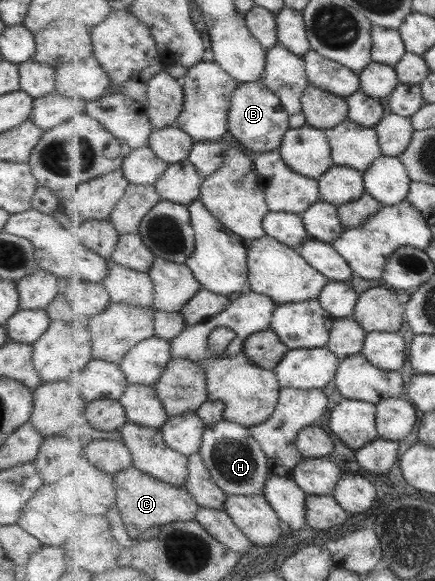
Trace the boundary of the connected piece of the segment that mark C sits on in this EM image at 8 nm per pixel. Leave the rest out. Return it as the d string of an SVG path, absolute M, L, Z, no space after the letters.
M131 467L114 474L116 505L122 513L129 535L140 539L150 527L162 527L177 521L195 521L201 505L185 487L165 483L155 476Z

